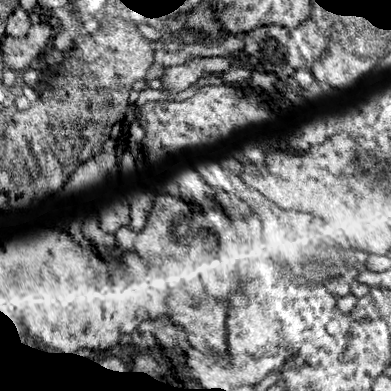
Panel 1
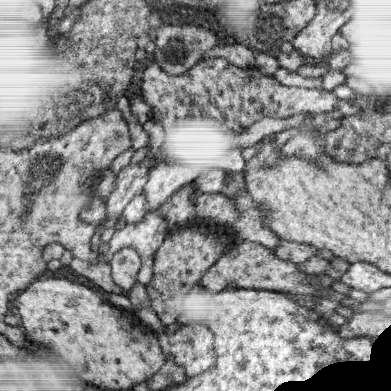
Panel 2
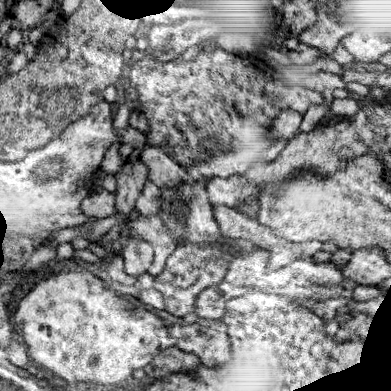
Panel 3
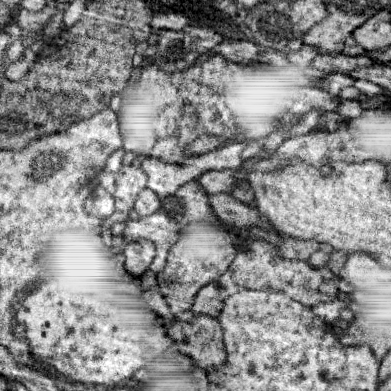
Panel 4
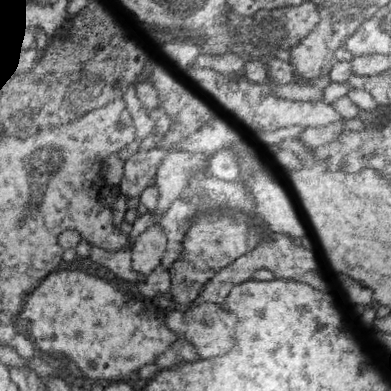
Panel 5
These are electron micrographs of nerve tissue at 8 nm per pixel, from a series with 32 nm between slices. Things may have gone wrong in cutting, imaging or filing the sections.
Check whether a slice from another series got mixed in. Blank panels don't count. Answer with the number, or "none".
none

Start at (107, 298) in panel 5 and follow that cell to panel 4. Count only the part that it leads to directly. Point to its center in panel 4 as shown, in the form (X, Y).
(94, 335)

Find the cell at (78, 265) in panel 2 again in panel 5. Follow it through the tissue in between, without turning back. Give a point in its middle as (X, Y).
(119, 262)

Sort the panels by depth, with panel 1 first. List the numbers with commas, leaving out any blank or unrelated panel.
1, 3, 4, 2, 5

